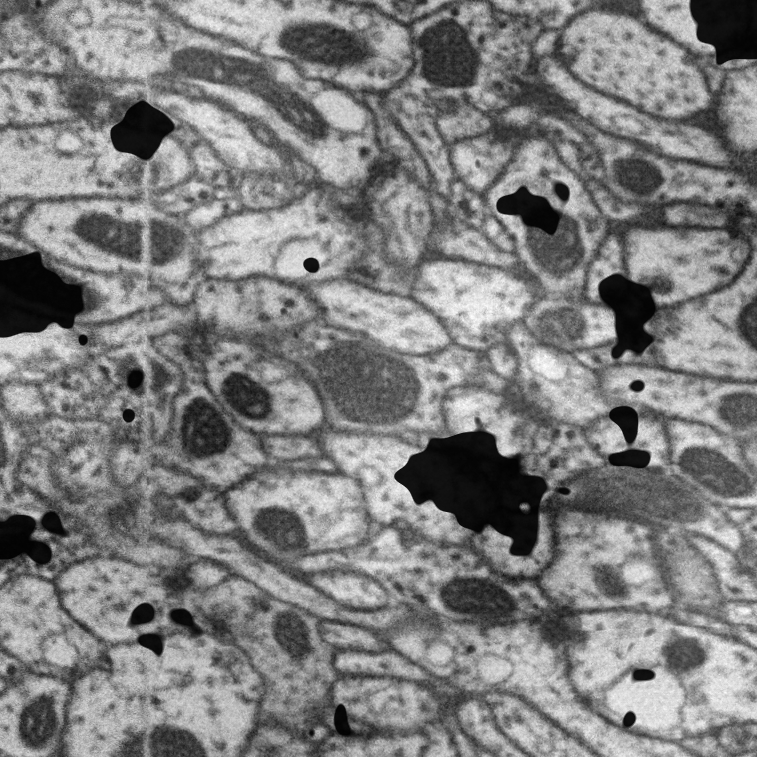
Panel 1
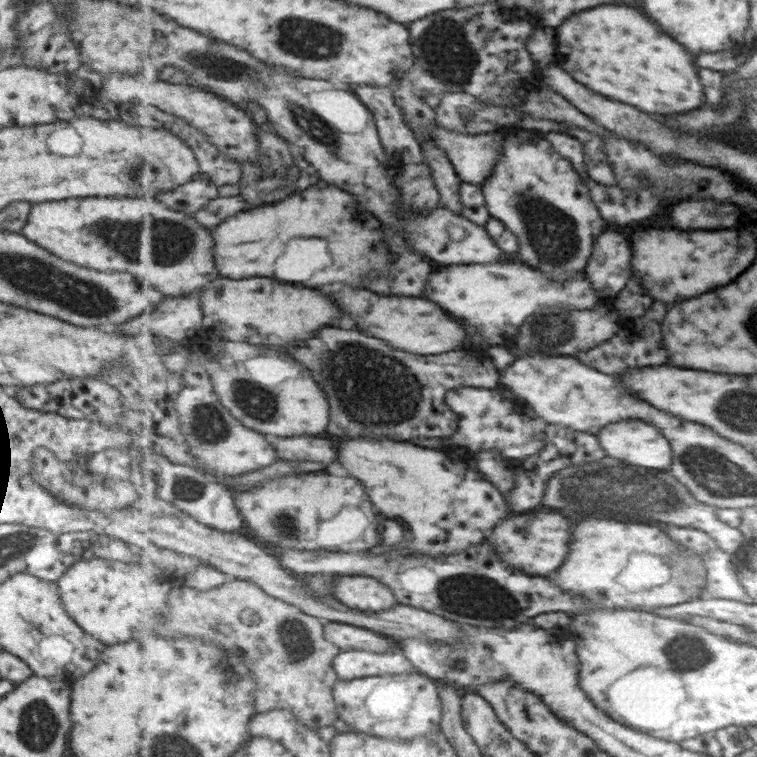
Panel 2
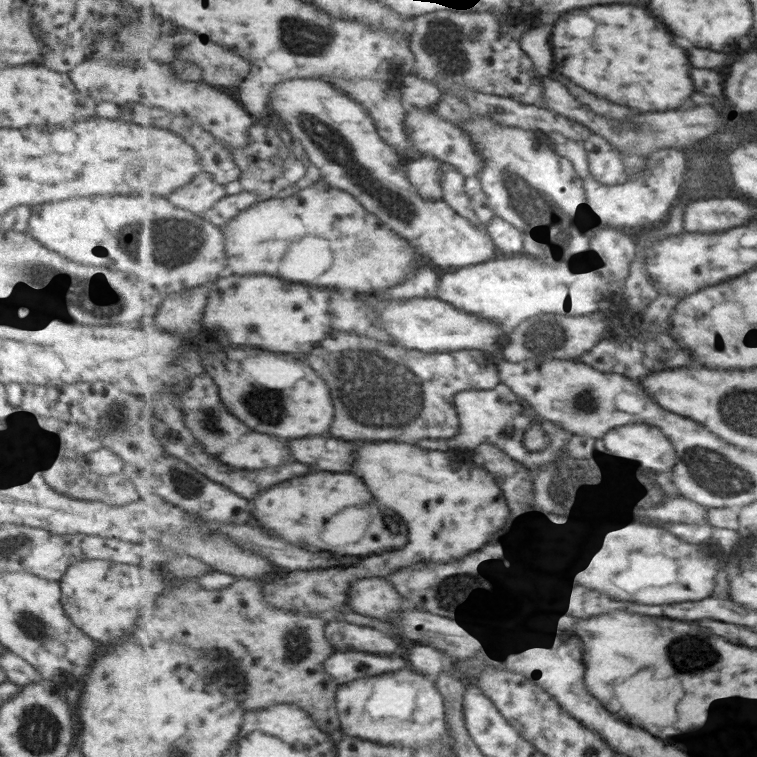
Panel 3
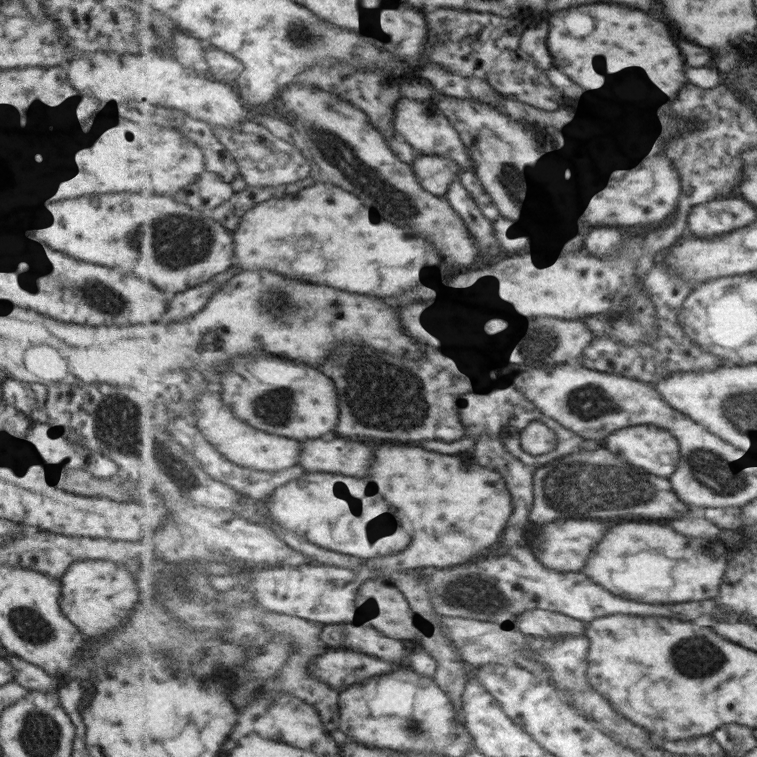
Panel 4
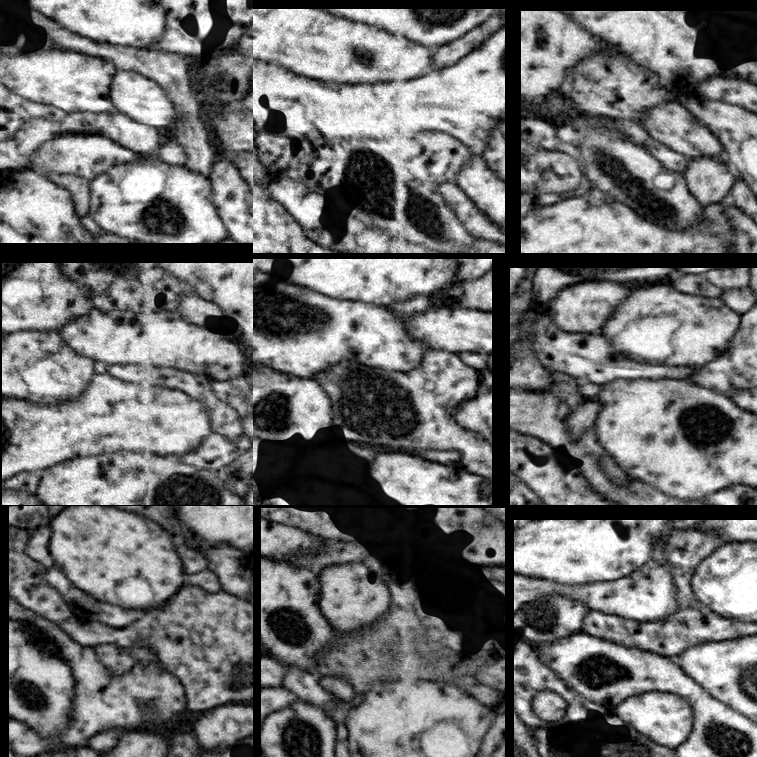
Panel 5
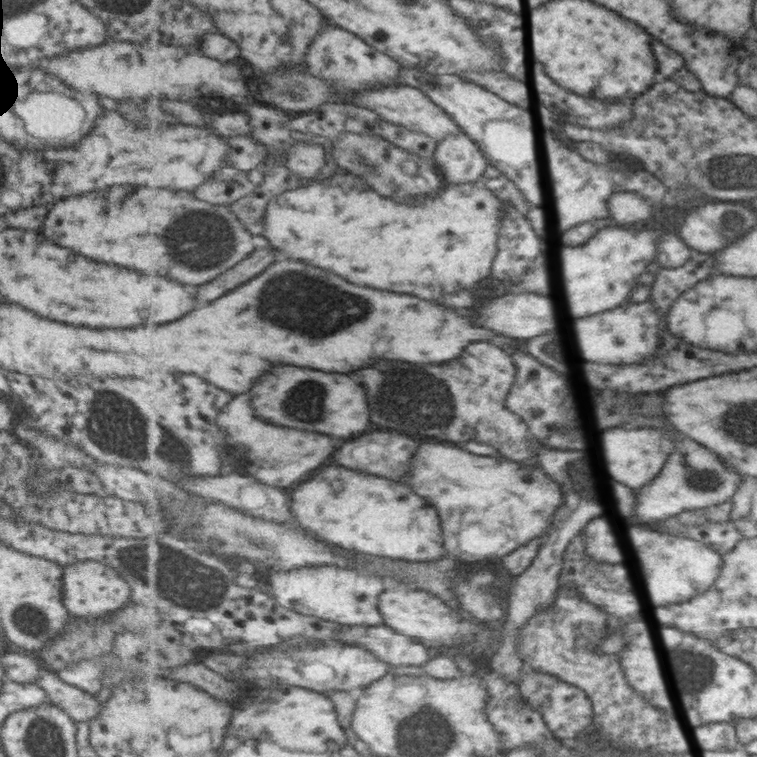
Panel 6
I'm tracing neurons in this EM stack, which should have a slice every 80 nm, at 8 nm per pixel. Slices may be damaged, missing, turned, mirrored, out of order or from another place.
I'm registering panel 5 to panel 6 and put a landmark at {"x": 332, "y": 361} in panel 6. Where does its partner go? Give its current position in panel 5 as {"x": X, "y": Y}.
{"x": 305, "y": 370}

